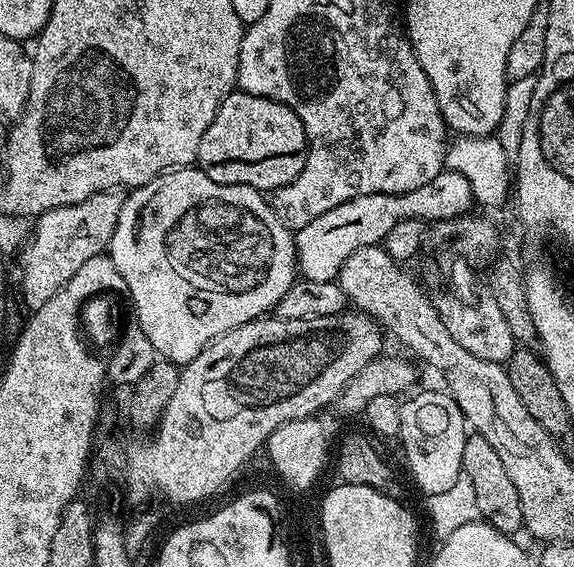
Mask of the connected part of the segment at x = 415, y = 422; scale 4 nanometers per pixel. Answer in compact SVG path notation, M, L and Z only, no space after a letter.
M446 391L418 392L407 398L412 400L402 401L401 430L397 440L403 443L407 468L416 486L423 491L424 497L428 497L449 490L463 471L465 421L457 402Z

